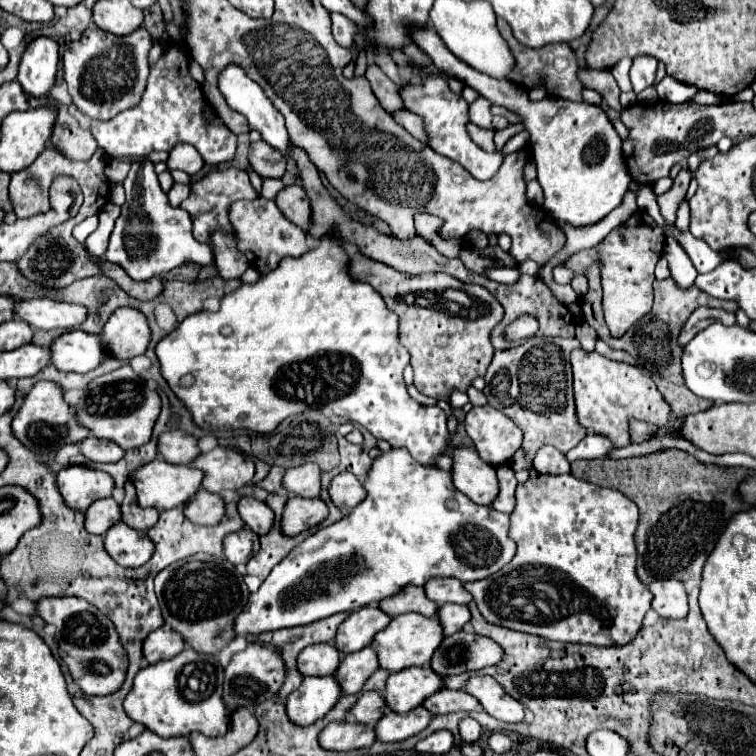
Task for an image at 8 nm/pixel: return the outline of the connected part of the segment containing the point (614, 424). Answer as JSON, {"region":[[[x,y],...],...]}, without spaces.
{"region":[[[575,349],[571,353],[571,367],[575,389],[575,413],[579,425],[585,429],[593,429],[597,435],[607,435],[613,447],[621,449],[631,445],[631,431],[629,431],[631,419],[651,423],[659,429],[665,429],[669,425],[671,407],[657,391],[653,379],[643,375],[637,365],[611,361],[599,355],[597,351],[587,353],[583,349]]]}

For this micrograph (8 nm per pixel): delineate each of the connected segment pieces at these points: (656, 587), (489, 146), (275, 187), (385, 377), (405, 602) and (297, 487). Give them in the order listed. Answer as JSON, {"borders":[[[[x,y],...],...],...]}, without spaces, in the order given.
{"borders":[[[[661,579],[649,585],[653,593],[653,609],[665,619],[687,617],[687,591],[677,579]]],[[[467,123],[467,131],[469,131],[469,137],[483,151],[495,151],[495,145],[493,145],[493,129],[483,129],[483,127],[477,127],[473,123]]],[[[263,179],[263,189],[261,189],[261,195],[267,197],[267,199],[275,199],[275,195],[283,189],[283,183],[281,179]]],[[[335,233],[323,235],[319,245],[313,251],[307,251],[301,257],[285,257],[281,259],[275,271],[259,277],[257,283],[241,285],[233,293],[225,295],[221,299],[219,311],[199,311],[185,317],[183,323],[175,331],[171,331],[165,339],[161,339],[155,347],[155,353],[161,361],[161,375],[165,377],[169,387],[175,391],[175,395],[187,405],[187,409],[193,415],[193,421],[207,431],[227,431],[227,429],[243,427],[255,433],[271,433],[285,417],[301,413],[305,407],[313,407],[313,409],[321,409],[327,413],[341,415],[349,421],[355,421],[363,425],[373,437],[389,441],[393,447],[405,447],[425,467],[435,467],[437,457],[445,455],[451,449],[451,435],[445,427],[445,411],[439,405],[433,405],[433,409],[429,409],[409,397],[407,387],[403,383],[403,369],[407,367],[409,351],[399,343],[399,331],[397,331],[399,317],[387,309],[383,297],[369,283],[355,283],[355,279],[347,275],[347,259],[349,255],[345,253],[343,241]]],[[[403,587],[403,591],[395,593],[393,597],[387,597],[379,603],[379,607],[383,611],[387,611],[387,615],[395,617],[395,615],[403,615],[403,613],[423,613],[427,617],[435,617],[439,605],[431,603],[431,599],[427,599],[427,595],[423,595],[423,587]]],[[[303,463],[299,467],[287,469],[283,477],[283,487],[301,497],[317,497],[321,491],[321,471],[317,463]]]]}

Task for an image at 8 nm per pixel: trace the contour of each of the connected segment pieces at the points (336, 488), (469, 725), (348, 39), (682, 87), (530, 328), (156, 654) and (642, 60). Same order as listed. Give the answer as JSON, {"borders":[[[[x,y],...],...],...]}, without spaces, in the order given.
{"borders":[[[[339,473],[333,481],[331,481],[331,487],[329,487],[329,493],[331,493],[331,499],[333,503],[343,511],[343,513],[349,513],[353,511],[365,497],[367,497],[367,491],[361,487],[361,481],[351,475],[351,473]]],[[[467,717],[459,723],[459,731],[461,731],[461,737],[465,743],[475,743],[479,737],[481,737],[481,725],[473,719],[473,717]]],[[[331,13],[331,19],[333,19],[333,37],[335,37],[335,41],[341,47],[351,47],[353,37],[357,33],[357,25],[341,13]]],[[[665,77],[657,83],[657,93],[659,93],[659,99],[663,101],[669,101],[669,103],[685,103],[689,101],[697,89],[695,87],[689,87],[685,83],[679,83],[671,77]]],[[[519,317],[517,321],[513,321],[507,329],[505,329],[505,335],[507,339],[513,339],[513,341],[519,341],[519,339],[527,339],[527,337],[533,337],[537,333],[537,321],[531,317]]],[[[155,629],[145,641],[143,641],[143,655],[149,663],[157,663],[161,659],[171,659],[177,653],[185,649],[183,635],[171,629]]],[[[639,55],[639,57],[633,59],[633,65],[631,65],[631,85],[633,85],[635,93],[655,85],[657,65],[659,65],[659,61],[655,57],[649,57],[649,55],[645,55],[645,57]]]]}

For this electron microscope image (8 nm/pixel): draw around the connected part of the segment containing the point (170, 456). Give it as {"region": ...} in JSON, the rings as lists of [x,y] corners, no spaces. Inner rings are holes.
{"region":[[[175,429],[175,431],[167,431],[159,437],[159,451],[163,453],[163,459],[167,463],[189,465],[201,453],[197,443],[199,443],[197,437],[185,433],[181,429]]]}

